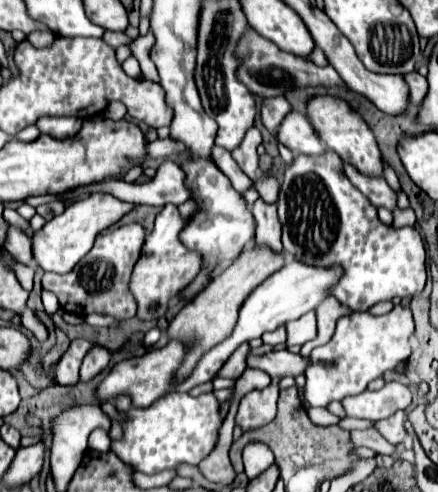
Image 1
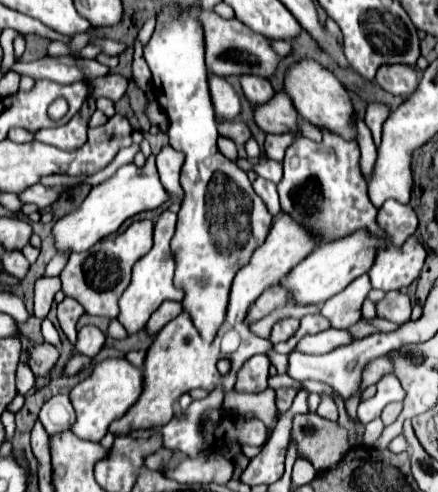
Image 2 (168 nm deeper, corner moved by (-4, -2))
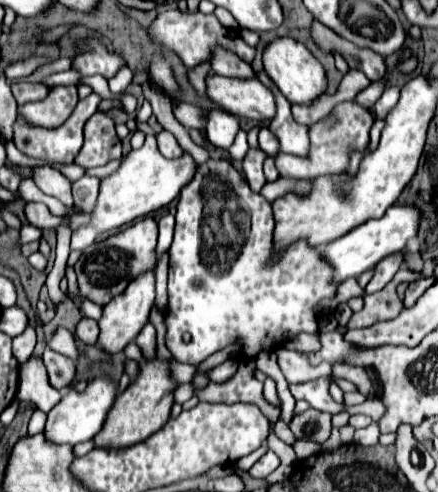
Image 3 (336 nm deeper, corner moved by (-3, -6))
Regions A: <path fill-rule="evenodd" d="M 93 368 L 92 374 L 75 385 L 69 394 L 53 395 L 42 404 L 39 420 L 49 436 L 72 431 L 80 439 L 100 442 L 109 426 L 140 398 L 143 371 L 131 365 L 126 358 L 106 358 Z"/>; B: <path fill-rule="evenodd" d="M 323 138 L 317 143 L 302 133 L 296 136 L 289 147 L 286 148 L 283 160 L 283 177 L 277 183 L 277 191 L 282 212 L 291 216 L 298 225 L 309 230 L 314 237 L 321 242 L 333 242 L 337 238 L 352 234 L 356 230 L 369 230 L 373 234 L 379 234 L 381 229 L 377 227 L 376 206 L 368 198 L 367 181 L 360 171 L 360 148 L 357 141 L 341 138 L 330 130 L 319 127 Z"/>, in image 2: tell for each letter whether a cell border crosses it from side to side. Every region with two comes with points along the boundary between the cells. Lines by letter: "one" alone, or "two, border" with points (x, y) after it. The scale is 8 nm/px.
A: two, border (69, 394), (68, 397), (74, 411), (74, 421), (69, 430)
B: one

